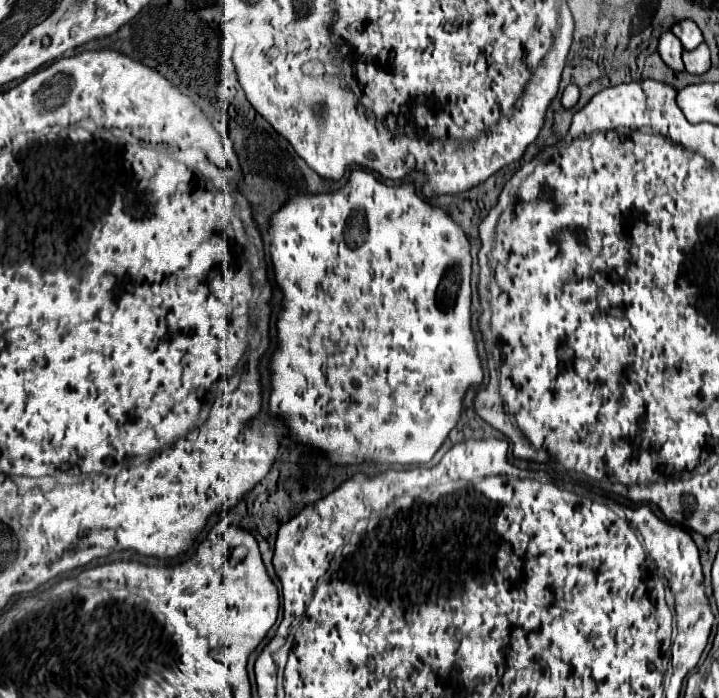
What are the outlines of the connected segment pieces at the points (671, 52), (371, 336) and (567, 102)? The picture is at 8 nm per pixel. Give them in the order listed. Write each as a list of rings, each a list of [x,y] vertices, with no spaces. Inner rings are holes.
[[[665,31],[661,33],[659,37],[659,47],[657,47],[661,59],[675,71],[683,71],[683,61],[681,61],[681,41],[677,41],[677,37],[671,33],[671,31]]]
[[[353,171],[349,177],[349,183],[329,195],[303,195],[303,197],[295,197],[293,201],[285,203],[285,207],[281,207],[281,211],[277,211],[277,215],[273,215],[271,219],[271,259],[273,259],[273,267],[275,267],[275,279],[279,283],[279,289],[283,291],[283,313],[277,319],[277,331],[279,331],[279,349],[275,351],[273,359],[271,359],[271,379],[273,379],[273,393],[269,399],[269,407],[273,415],[279,415],[287,421],[287,425],[291,427],[293,435],[307,445],[313,445],[317,449],[323,449],[331,455],[331,463],[343,463],[343,465],[351,465],[351,463],[361,463],[361,461],[377,461],[377,463],[401,463],[401,465],[423,465],[429,463],[433,459],[433,455],[437,453],[437,449],[443,445],[443,441],[447,439],[449,431],[455,427],[459,413],[461,413],[461,401],[465,391],[469,389],[469,385],[473,383],[481,383],[483,379],[483,369],[481,369],[481,361],[475,349],[475,337],[471,331],[471,255],[469,255],[469,241],[463,233],[463,229],[439,207],[431,207],[421,195],[415,193],[413,185],[399,185],[399,187],[387,187],[381,181],[377,181],[371,173],[367,171]]]
[[[573,83],[571,85],[567,85],[565,87],[565,91],[563,91],[563,97],[561,97],[561,101],[563,101],[563,107],[573,107],[577,101],[579,101],[579,95],[581,95],[581,91],[579,91],[579,87],[575,87]]]

